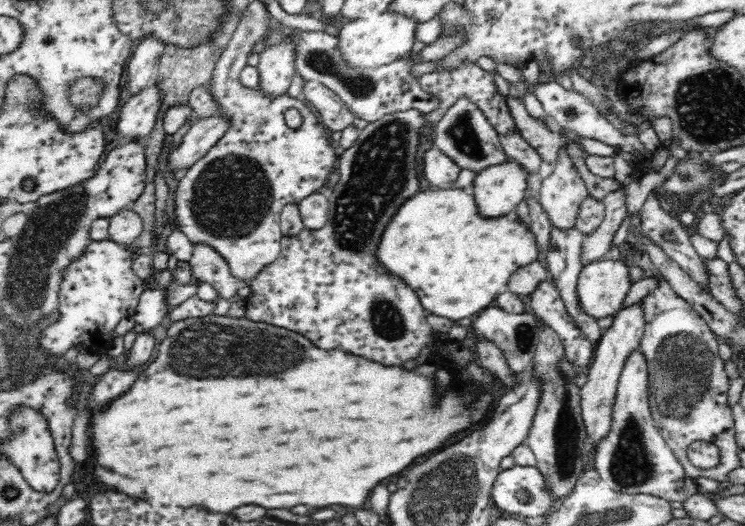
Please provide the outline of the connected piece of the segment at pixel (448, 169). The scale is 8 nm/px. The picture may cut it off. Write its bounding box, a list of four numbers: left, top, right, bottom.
[422,147,460,188]

